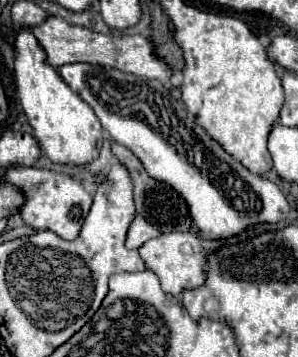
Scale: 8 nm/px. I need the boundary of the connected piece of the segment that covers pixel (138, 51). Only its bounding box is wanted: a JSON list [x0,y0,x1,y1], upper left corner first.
[21,17,171,89]

